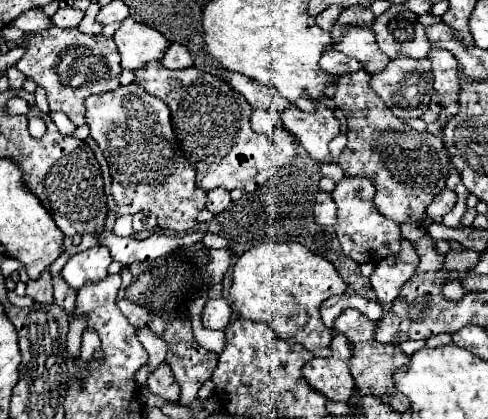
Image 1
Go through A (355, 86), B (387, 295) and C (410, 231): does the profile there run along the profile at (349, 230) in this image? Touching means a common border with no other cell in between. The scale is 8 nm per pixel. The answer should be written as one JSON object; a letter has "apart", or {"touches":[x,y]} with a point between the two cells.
{"A":{"touches":[373,198]},"B":{"touches":[392,253]},"C":{"touches":[400,231]}}

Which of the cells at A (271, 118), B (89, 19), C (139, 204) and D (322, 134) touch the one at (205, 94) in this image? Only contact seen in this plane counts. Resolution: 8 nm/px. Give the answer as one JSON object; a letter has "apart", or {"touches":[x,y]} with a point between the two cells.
{"A":{"touches":[253,128]},"B":"apart","C":{"touches":[174,134]},"D":{"touches":[291,133]}}

